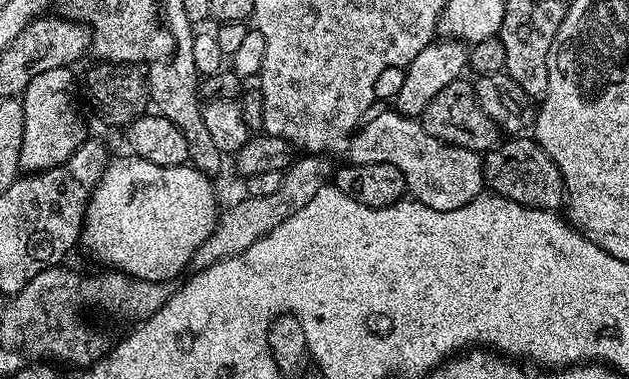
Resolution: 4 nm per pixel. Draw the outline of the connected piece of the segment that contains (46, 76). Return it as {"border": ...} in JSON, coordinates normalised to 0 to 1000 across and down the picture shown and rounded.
{"border":[[[97,174],[76,190],[64,190],[51,222],[35,240],[32,266],[38,285],[38,369],[32,380],[30,441],[41,454],[75,449],[102,433],[140,354],[130,335],[130,311],[124,303],[124,280],[118,272],[116,182]]]}

